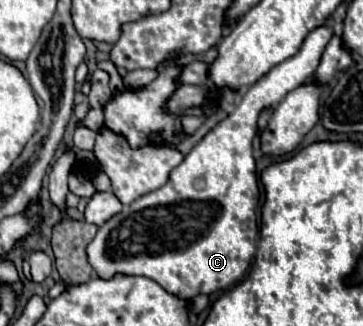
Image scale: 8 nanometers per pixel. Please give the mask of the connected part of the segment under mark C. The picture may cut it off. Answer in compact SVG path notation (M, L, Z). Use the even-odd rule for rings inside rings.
M328 23L310 31L306 35L306 41L302 43L302 49L294 57L270 69L266 77L262 77L242 93L234 111L230 111L230 115L224 121L220 121L212 131L208 131L202 137L202 141L170 173L166 185L126 205L122 213L114 215L98 229L94 241L88 245L88 259L98 277L110 279L114 273L144 275L154 279L168 293L178 295L180 299L186 301L190 301L194 295L200 293L210 295L212 291L228 289L236 281L240 281L256 251L256 235L258 235L256 205L260 201L260 191L258 191L256 163L252 155L252 139L258 131L258 117L262 111L278 105L278 101L282 101L286 93L300 87L314 75L318 61L322 59L322 49L326 49L332 35L334 29Z

